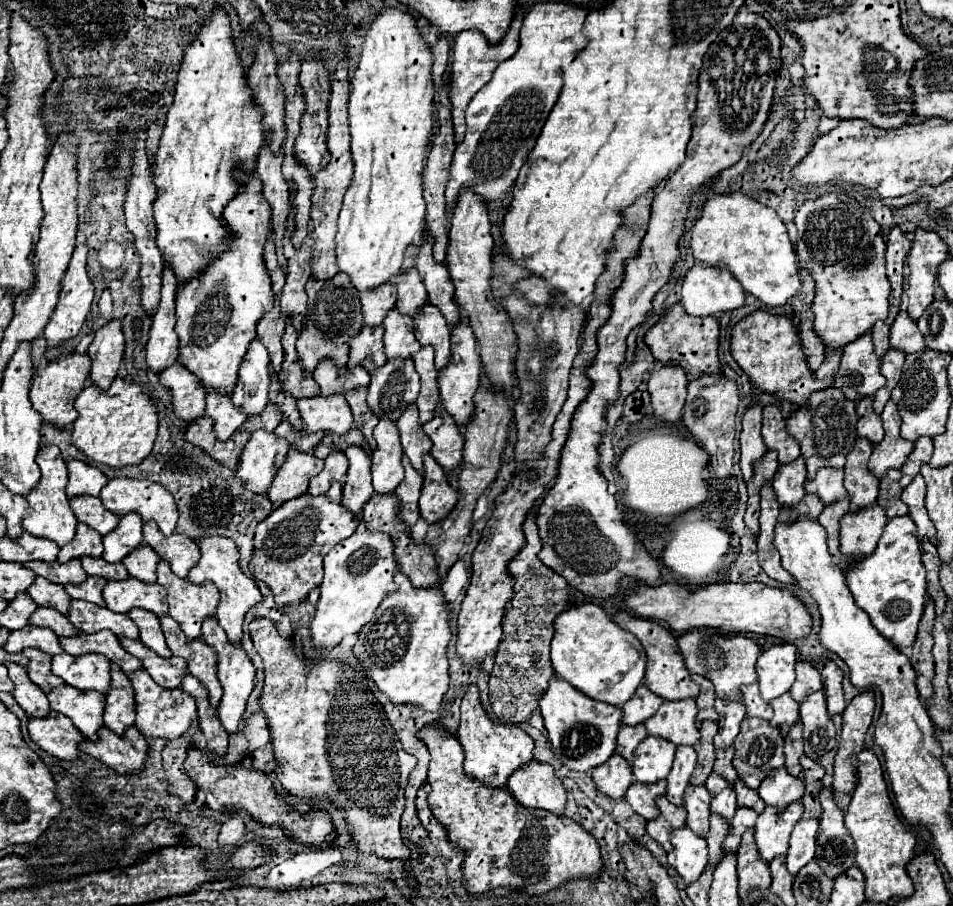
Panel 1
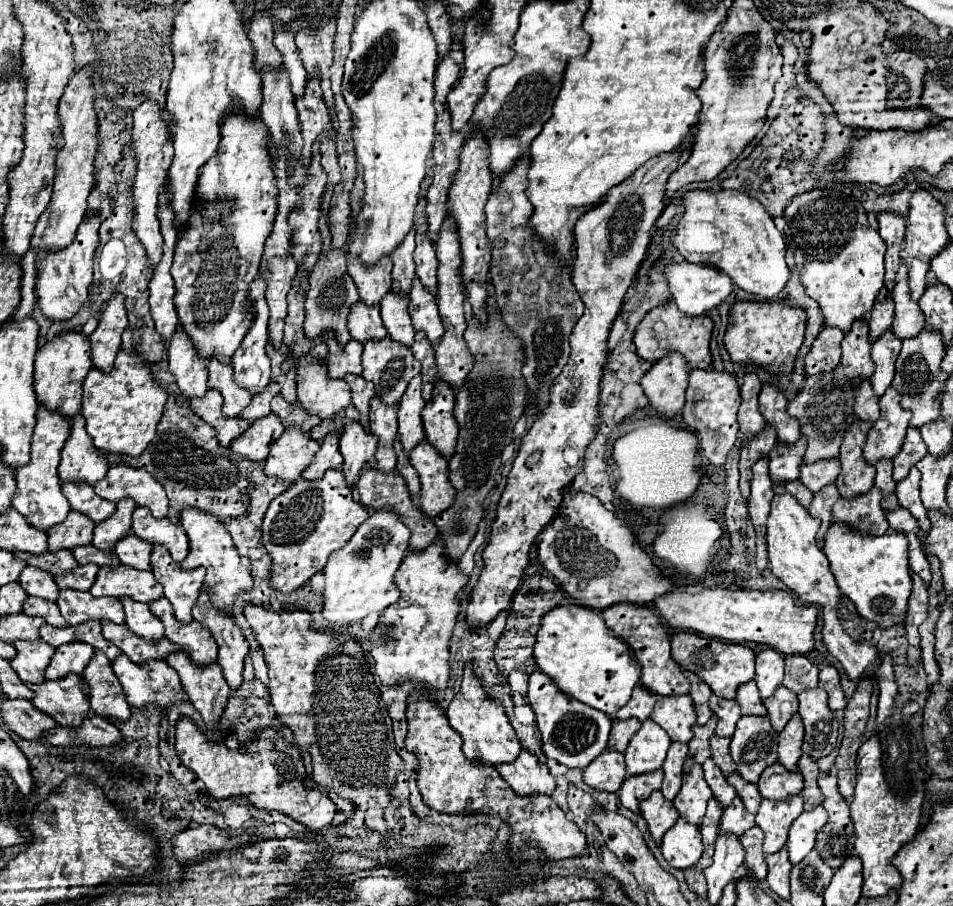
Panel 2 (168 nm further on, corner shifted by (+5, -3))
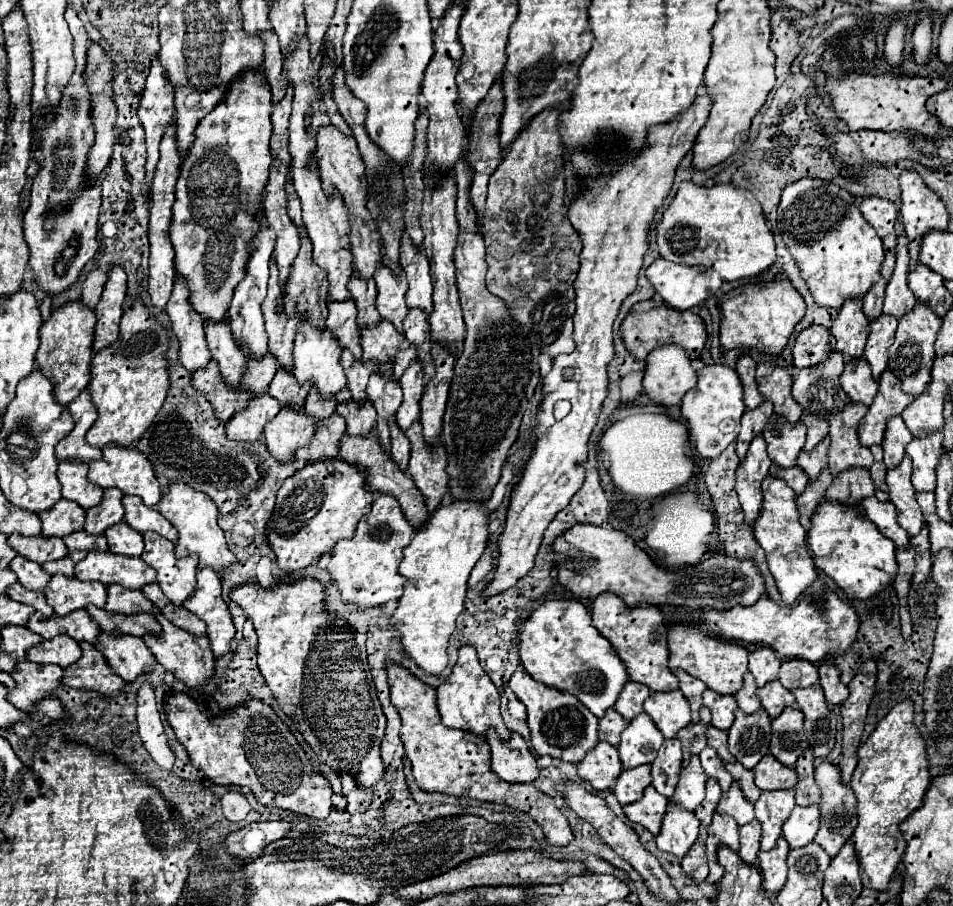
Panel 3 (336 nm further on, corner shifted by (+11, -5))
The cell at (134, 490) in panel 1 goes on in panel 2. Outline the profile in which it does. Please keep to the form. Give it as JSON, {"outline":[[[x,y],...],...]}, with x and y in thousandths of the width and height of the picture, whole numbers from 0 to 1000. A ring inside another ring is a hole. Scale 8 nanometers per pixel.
{"outline":[[[130,511],[115,513],[109,529],[99,533],[101,546],[113,553],[126,553],[130,549],[139,549],[143,557],[155,560],[164,573],[174,571],[176,566],[176,549],[172,538],[149,518],[141,518]]]}

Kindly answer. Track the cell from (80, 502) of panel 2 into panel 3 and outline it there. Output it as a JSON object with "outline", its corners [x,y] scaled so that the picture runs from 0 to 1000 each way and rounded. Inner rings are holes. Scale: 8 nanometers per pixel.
{"outline":[[[61,513],[61,531],[65,535],[65,549],[71,553],[82,555],[86,562],[97,562],[105,557],[107,540],[103,535],[97,535],[90,529],[92,518],[88,513]]]}

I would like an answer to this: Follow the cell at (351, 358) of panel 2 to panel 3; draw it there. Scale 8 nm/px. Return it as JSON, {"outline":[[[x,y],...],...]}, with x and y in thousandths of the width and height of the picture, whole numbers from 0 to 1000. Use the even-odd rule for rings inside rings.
{"outline":[[[344,332],[342,361],[353,372],[359,385],[365,385],[371,396],[380,394],[378,363],[374,363],[374,337],[369,332],[361,332],[361,334]]]}

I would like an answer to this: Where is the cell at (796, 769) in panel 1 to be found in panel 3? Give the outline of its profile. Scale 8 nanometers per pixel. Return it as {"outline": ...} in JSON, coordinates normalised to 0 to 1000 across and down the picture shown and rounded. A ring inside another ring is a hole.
{"outline":[[[827,780],[810,796],[808,831],[827,847],[833,847],[839,831],[848,825],[846,811],[842,807],[842,794],[844,789],[839,783]]]}

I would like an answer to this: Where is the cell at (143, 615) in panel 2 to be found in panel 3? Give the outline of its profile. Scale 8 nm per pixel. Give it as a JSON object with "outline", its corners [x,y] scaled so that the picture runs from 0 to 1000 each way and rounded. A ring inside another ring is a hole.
{"outline":[[[113,646],[113,663],[109,672],[126,679],[147,679],[147,677],[155,677],[159,681],[168,679],[168,674],[155,661],[149,659],[149,652],[130,650],[126,646]]]}

